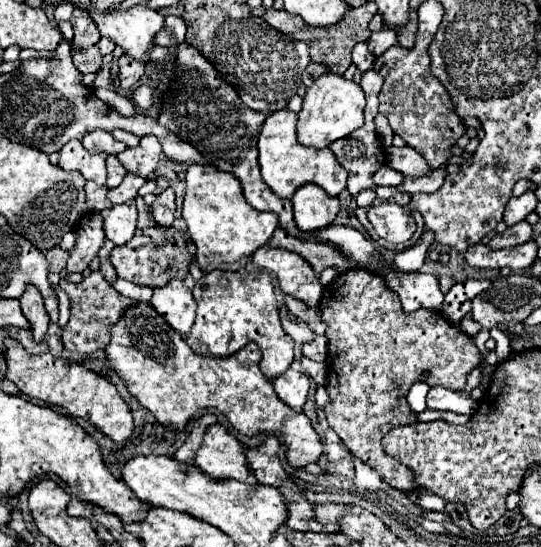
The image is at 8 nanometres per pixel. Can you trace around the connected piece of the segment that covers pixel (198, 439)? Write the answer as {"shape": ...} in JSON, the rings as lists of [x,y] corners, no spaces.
{"shape":[[[206,415],[200,423],[196,423],[194,431],[192,431],[190,437],[188,437],[188,443],[184,443],[184,445],[176,451],[176,461],[194,465],[194,455],[196,455],[196,451],[200,449],[200,443],[202,443],[202,433],[204,433],[206,425],[210,425],[210,423],[216,423],[216,417],[214,417],[214,415]]]}

